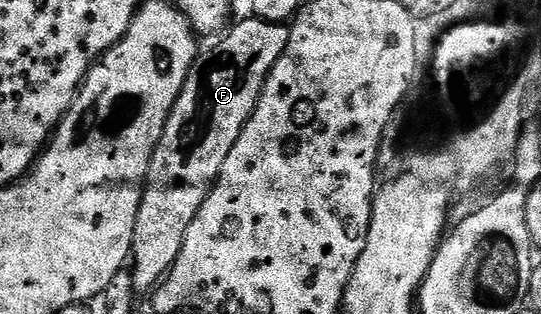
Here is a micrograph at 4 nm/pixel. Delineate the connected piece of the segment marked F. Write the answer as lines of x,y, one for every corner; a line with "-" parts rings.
247,17
247,21
218,39
223,41
216,42
207,53
199,52
168,115
164,135
160,135
136,215
132,272
139,294
149,294
176,263
192,219
196,219
210,188
218,180
228,151
240,139
240,131
244,131
260,99
266,76
290,41
289,24

